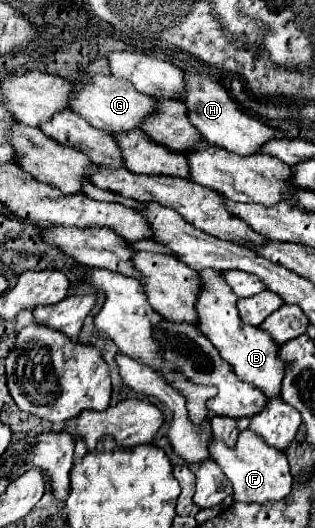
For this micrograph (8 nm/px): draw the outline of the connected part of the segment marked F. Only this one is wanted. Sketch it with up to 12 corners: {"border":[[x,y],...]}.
{"border":[[250,430],[210,458],[232,482],[236,502],[278,502],[292,492],[284,452]]}

